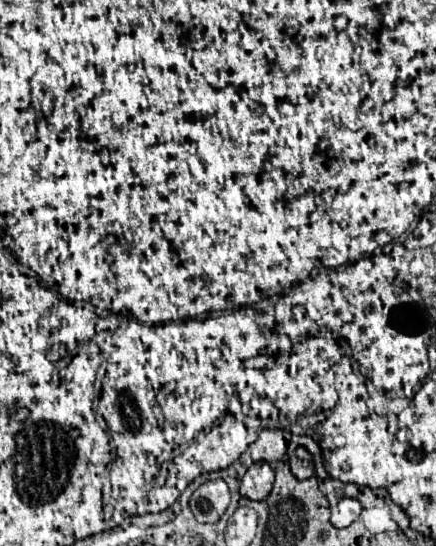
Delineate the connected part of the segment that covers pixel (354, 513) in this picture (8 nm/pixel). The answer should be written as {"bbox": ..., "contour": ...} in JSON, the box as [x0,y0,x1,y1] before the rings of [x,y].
{"bbox":[331,497,361,529],"contour":[[[345,497],[341,499],[337,505],[331,507],[331,523],[337,527],[337,529],[345,529],[349,527],[355,519],[359,519],[361,515],[361,503],[357,499],[351,499],[351,497]]]}

